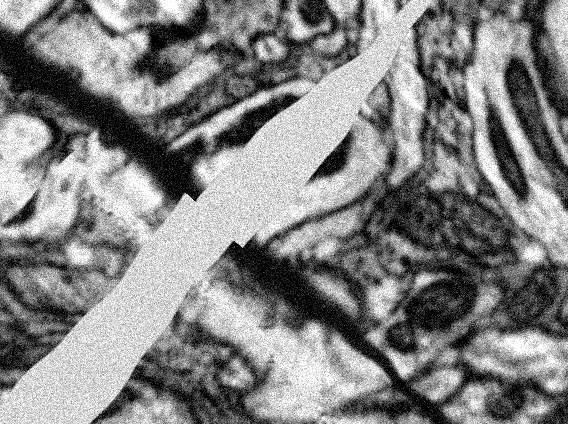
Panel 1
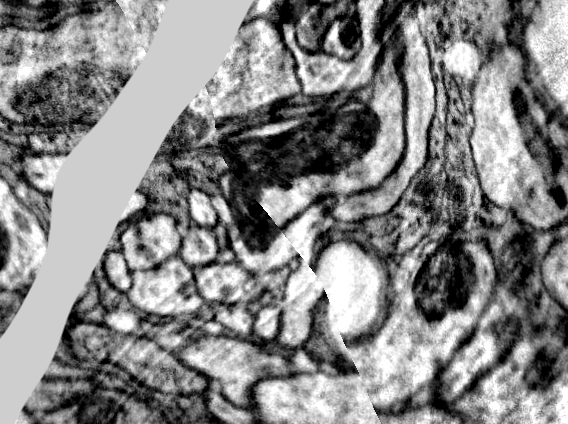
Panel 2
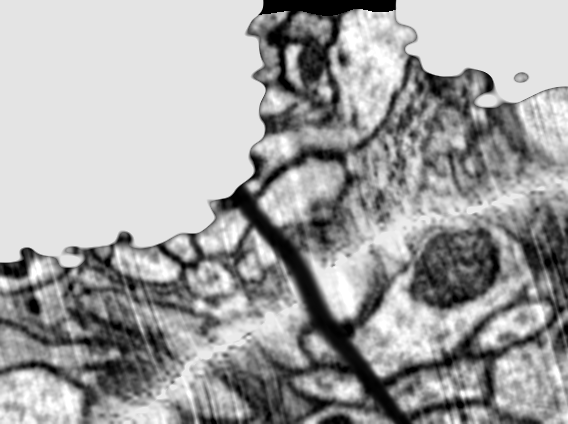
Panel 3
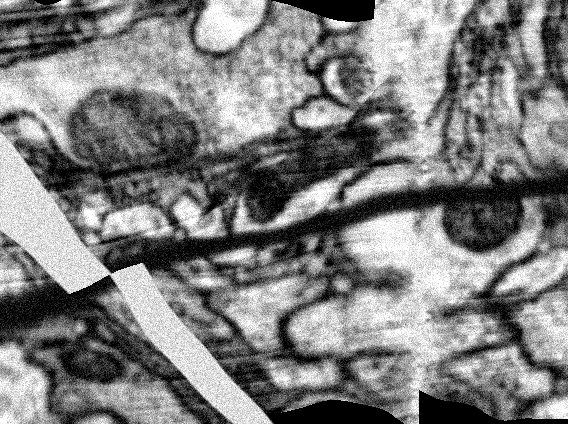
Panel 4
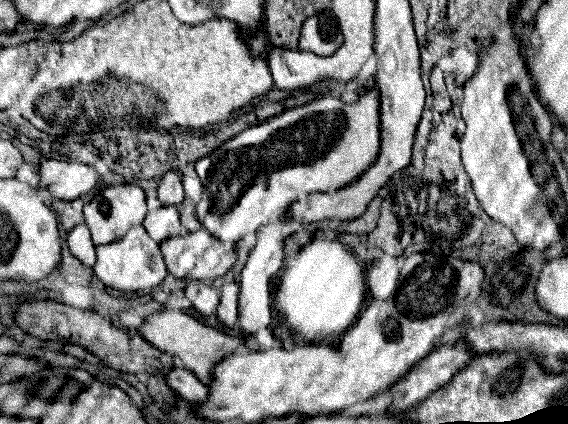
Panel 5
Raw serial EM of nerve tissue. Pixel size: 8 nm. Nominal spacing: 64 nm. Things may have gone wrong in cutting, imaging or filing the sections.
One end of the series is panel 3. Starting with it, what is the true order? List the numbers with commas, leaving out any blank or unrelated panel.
3, 4, 2, 5, 1

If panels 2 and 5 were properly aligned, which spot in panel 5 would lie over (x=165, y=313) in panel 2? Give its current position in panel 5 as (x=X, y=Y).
(x=135, y=288)

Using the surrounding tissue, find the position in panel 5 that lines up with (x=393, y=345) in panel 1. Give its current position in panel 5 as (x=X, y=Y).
(x=379, y=338)

